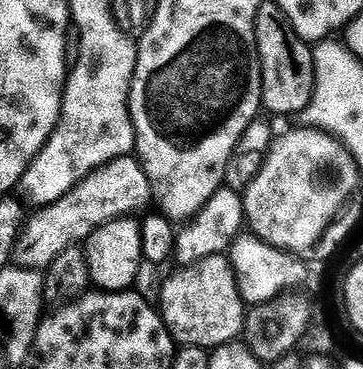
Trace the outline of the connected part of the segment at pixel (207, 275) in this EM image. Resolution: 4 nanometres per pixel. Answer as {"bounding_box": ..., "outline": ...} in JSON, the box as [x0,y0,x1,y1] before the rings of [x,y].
{"bounding_box":[159,255,247,350],"outline":[[[216,255],[203,258],[200,263],[187,264],[177,268],[173,277],[166,279],[161,290],[159,311],[165,318],[165,324],[178,345],[190,348],[216,350],[222,344],[232,344],[245,331],[247,305],[241,299],[237,285],[237,275],[228,255]]]}

